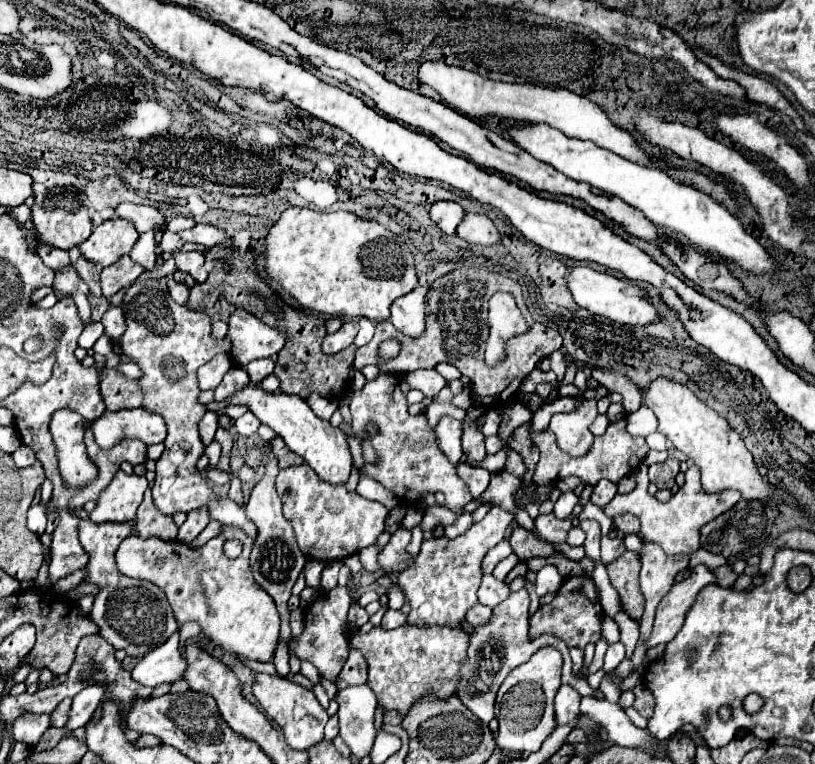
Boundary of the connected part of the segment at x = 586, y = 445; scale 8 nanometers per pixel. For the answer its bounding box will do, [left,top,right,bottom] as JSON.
[549,400,597,456]

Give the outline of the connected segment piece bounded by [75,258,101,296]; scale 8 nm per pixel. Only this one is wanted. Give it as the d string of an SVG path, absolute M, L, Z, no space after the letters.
M79 258L79 260L75 262L75 270L77 270L77 274L81 276L81 280L89 286L91 294L93 294L93 296L101 296L101 286L99 286L99 268L97 268L95 264L87 262L85 258Z

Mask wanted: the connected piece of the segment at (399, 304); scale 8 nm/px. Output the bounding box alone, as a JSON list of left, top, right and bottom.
[391,286,427,336]

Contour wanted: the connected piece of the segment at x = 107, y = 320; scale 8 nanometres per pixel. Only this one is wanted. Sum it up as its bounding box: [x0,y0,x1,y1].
[101,306,125,340]

